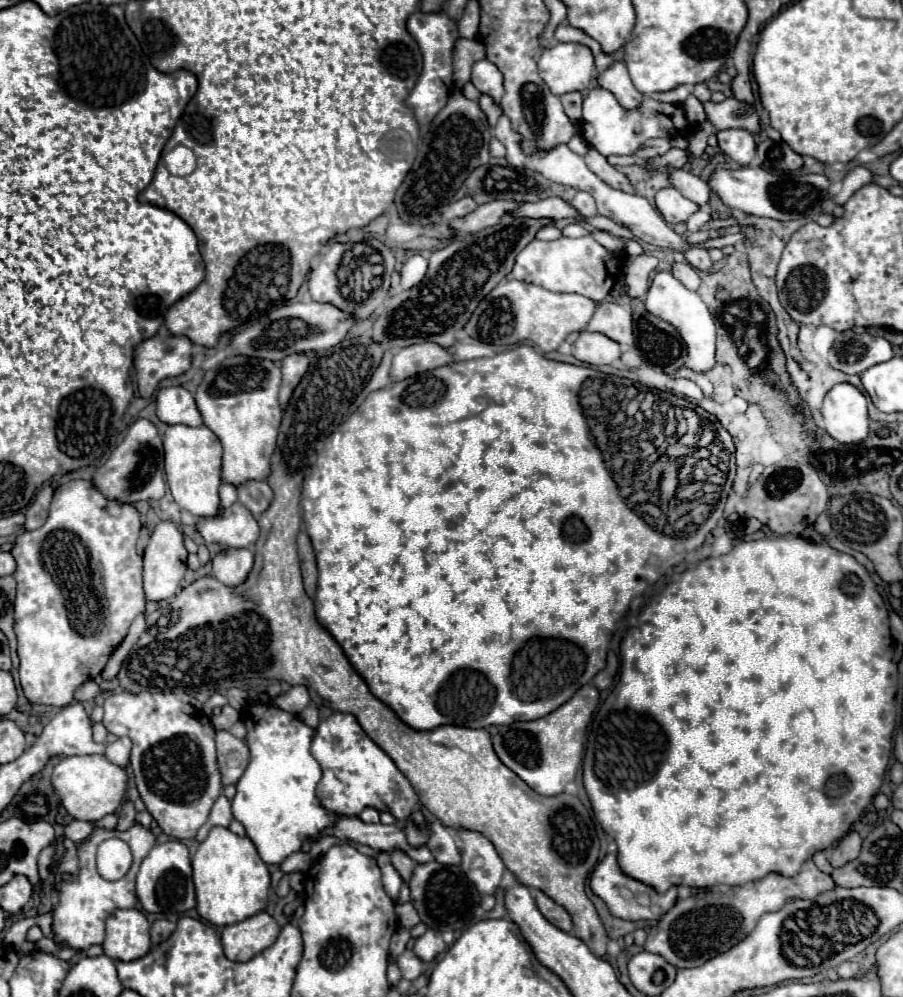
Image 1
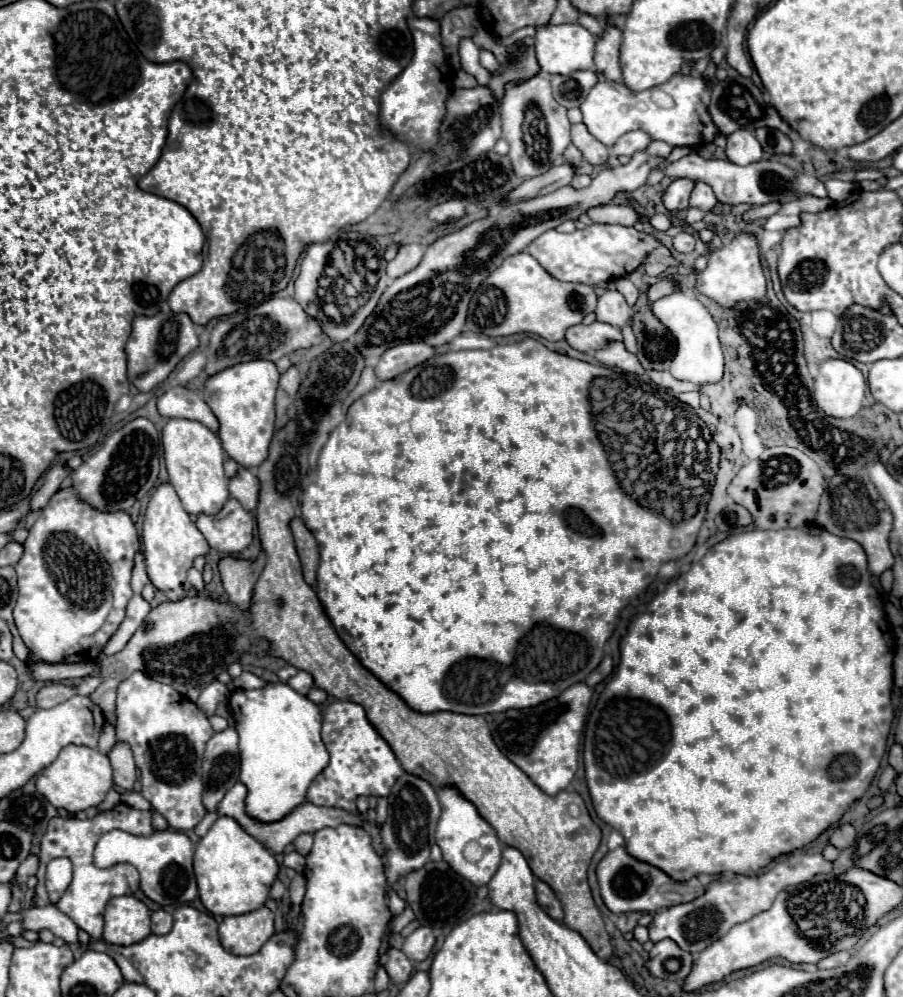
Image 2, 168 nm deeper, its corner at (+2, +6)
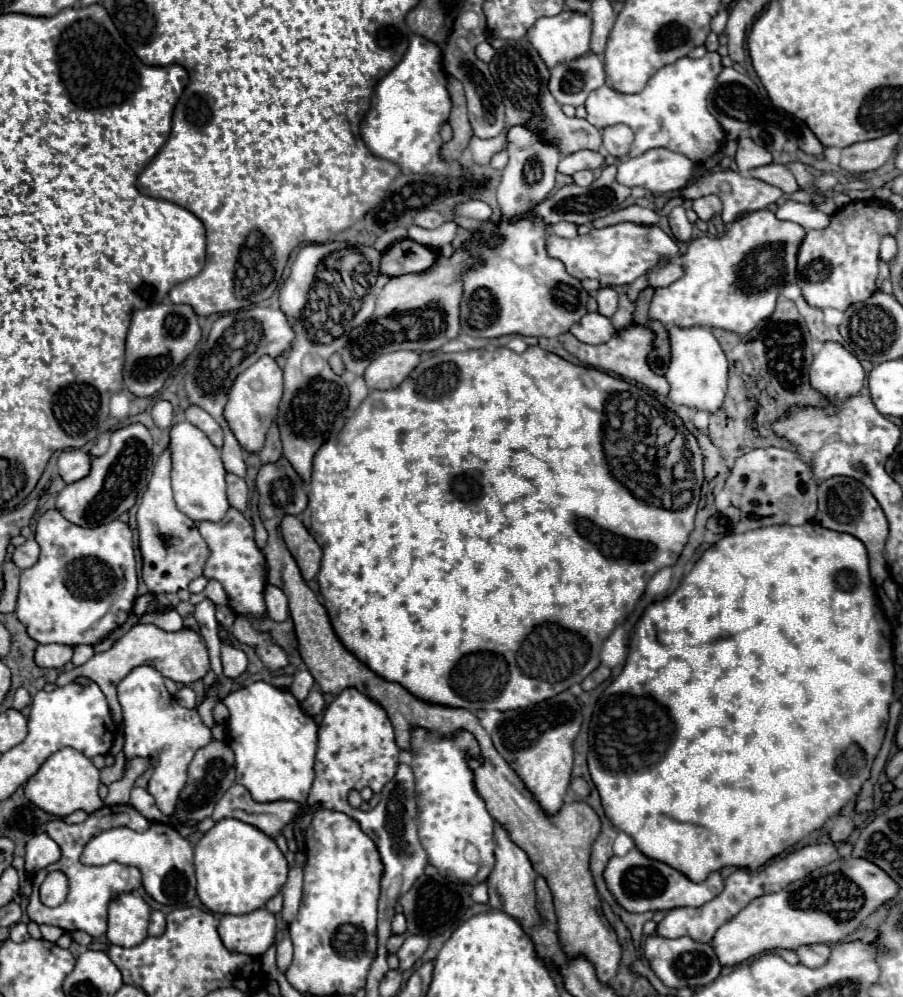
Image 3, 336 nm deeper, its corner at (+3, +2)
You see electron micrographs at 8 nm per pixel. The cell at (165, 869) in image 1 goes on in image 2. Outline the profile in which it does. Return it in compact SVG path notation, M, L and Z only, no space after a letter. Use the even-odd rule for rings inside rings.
M124 831L106 833L94 849L94 865L96 867L112 867L114 863L130 863L140 873L140 889L148 899L166 907L166 905L184 905L190 903L196 895L196 879L192 871L192 841L180 831L154 831L150 837L136 837ZM110 835L110 837L108 837ZM110 845L110 851L108 851Z

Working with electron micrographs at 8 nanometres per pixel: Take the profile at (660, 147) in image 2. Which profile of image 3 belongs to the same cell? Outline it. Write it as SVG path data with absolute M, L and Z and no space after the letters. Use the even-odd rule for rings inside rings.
M661 147L621 161L617 181L627 187L645 187L651 193L669 193L683 187L695 169L695 163L685 155Z

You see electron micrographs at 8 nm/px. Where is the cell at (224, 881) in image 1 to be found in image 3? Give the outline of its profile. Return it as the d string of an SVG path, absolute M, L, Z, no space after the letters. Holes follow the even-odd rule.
M237 819L217 821L215 827L207 831L195 845L193 863L201 903L211 913L223 915L245 915L265 907L265 903L281 891L289 871L287 859L275 841L257 827Z

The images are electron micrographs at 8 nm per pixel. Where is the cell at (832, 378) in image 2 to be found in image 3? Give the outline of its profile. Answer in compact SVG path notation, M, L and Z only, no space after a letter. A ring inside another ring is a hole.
M825 341L811 363L811 385L827 399L857 395L865 383L859 359L837 341Z

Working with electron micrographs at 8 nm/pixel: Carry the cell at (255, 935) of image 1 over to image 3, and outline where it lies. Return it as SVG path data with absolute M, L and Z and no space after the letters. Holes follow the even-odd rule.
M255 909L247 915L223 915L219 935L229 951L261 957L273 943L277 933L275 915L267 909Z

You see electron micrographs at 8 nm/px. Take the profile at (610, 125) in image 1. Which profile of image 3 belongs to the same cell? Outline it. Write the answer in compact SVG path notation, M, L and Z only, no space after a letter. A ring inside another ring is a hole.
M707 51L701 59L681 57L681 61L661 67L647 81L641 93L625 95L603 85L585 101L587 121L599 129L615 123L629 125L635 133L629 157L639 157L649 149L665 147L689 157L693 163L703 163L715 151L719 151L725 141L725 131L707 109L707 95L713 89L721 69L723 65L719 53Z

